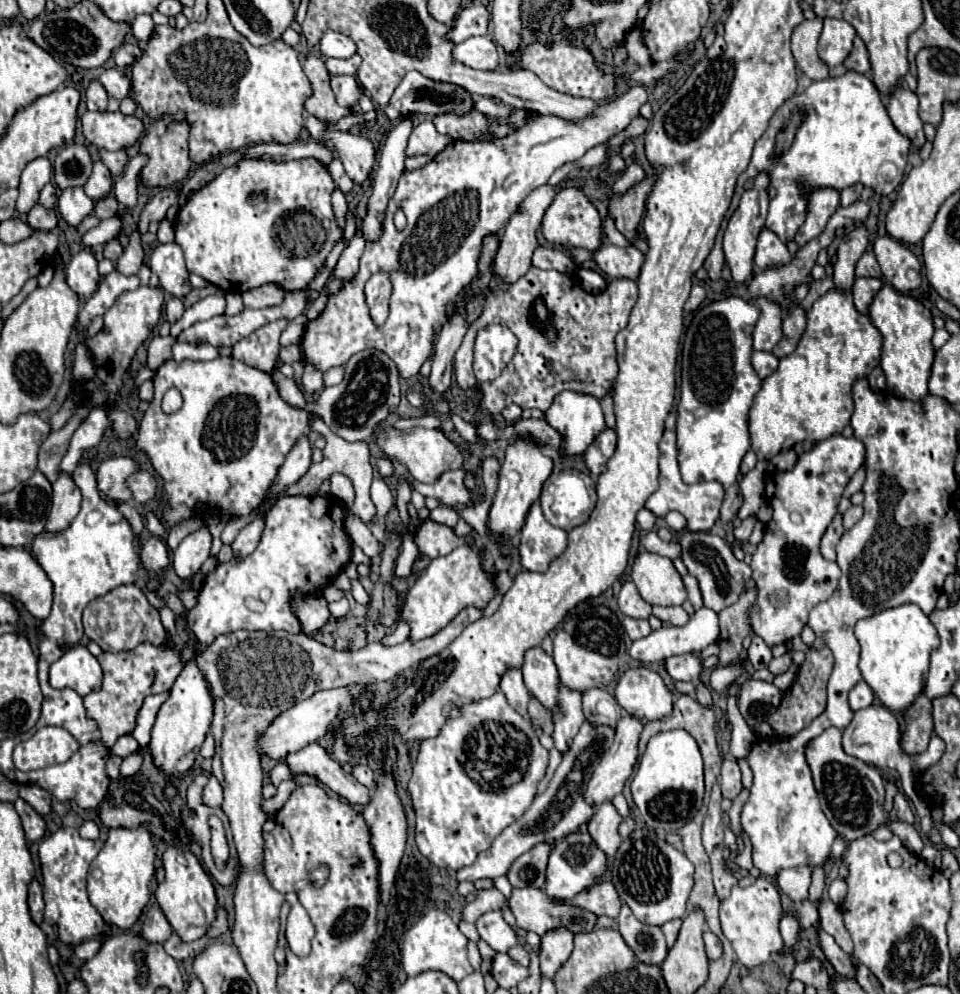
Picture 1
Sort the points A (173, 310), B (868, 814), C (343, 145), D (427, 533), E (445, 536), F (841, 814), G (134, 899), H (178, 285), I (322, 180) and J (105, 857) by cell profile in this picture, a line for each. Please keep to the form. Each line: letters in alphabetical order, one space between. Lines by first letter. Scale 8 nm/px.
A
B F
C
D E
G J
H
I

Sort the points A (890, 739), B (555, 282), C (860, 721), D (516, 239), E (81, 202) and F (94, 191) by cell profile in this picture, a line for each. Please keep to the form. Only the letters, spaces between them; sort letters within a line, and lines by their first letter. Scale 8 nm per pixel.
A C
B
D
E
F

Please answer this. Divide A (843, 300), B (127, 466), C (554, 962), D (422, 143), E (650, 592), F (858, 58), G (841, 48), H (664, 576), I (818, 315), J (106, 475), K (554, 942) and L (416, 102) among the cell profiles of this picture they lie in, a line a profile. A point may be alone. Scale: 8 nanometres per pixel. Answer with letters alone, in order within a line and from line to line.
A I
B J
C K
D
E H
F
G
L

